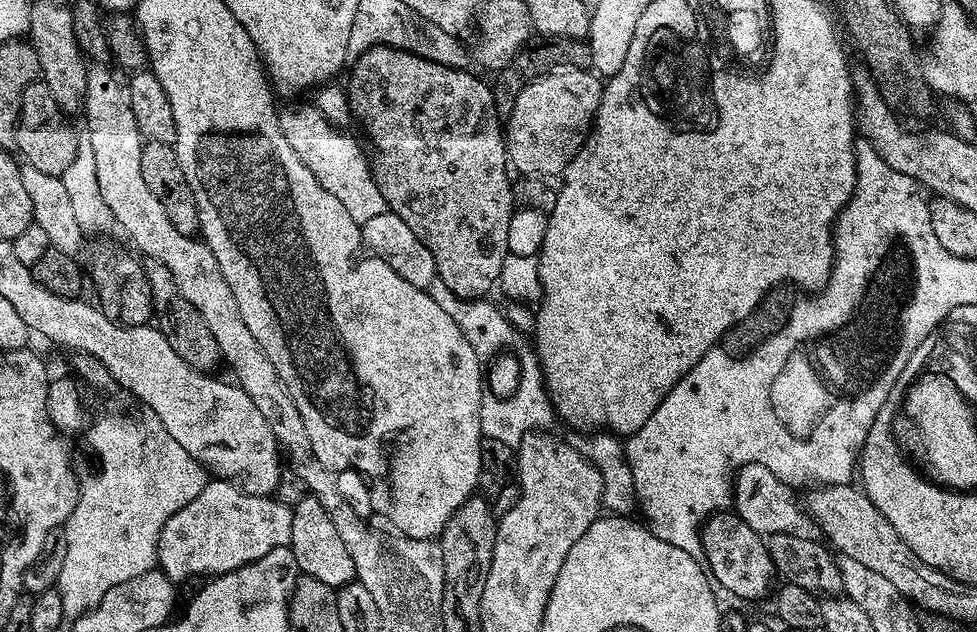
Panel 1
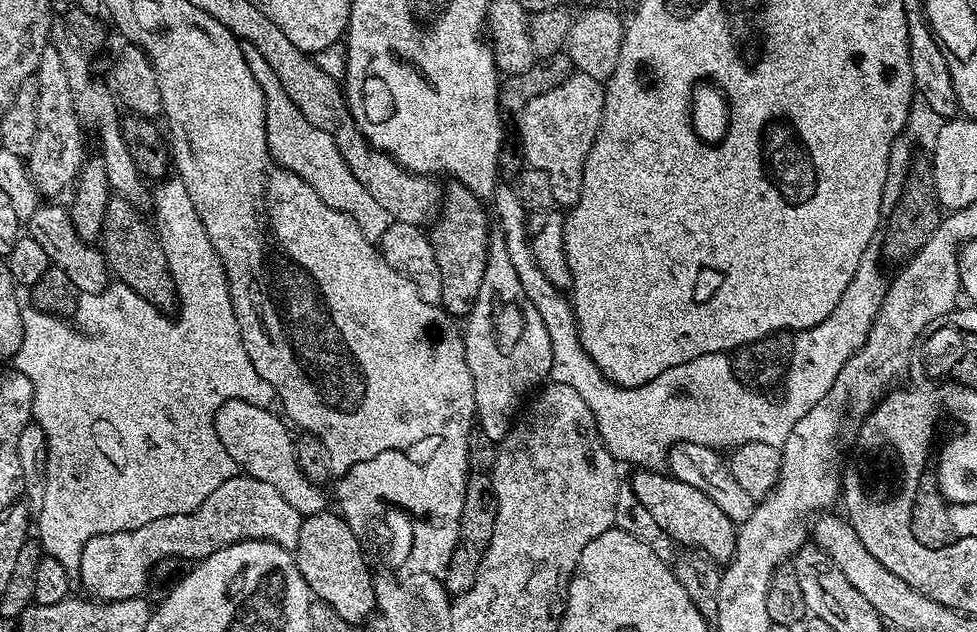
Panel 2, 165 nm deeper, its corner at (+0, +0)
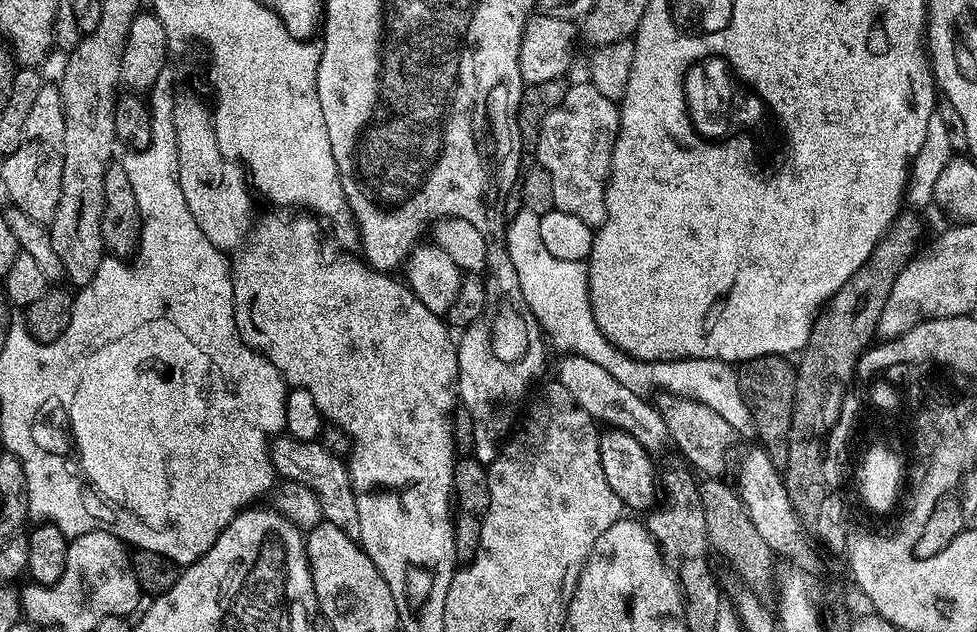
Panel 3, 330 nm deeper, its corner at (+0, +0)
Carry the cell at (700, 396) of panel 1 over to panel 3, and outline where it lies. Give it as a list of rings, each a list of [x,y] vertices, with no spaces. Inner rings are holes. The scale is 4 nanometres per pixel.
[[[521,207],[518,212],[510,216],[506,227],[503,229],[503,247],[507,248],[510,254],[510,262],[514,262],[514,270],[518,270],[518,286],[534,314],[534,318],[540,324],[540,330],[544,333],[547,343],[552,344],[564,354],[575,354],[582,358],[590,358],[590,362],[598,362],[602,370],[610,370],[622,386],[630,386],[630,390],[643,393],[644,388],[651,390],[671,390],[677,394],[690,394],[692,399],[702,402],[703,405],[710,406],[712,410],[726,422],[735,433],[748,432],[751,427],[748,407],[744,404],[740,392],[740,378],[729,367],[730,364],[716,359],[678,359],[660,360],[657,364],[648,364],[645,360],[636,360],[633,356],[627,356],[621,348],[615,348],[602,334],[598,322],[594,322],[592,304],[588,300],[588,265],[585,261],[563,261],[554,258],[547,252],[539,237],[540,216],[533,211]]]

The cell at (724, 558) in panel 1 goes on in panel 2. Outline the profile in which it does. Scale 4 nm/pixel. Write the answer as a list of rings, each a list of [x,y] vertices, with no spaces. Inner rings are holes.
[[[636,470],[633,473],[632,492],[658,527],[665,528],[678,543],[685,544],[688,547],[685,549],[695,550],[721,566],[727,565],[736,549],[738,528],[726,514],[722,514],[714,498],[706,498],[702,490],[687,482],[673,480],[671,475],[660,470]]]

